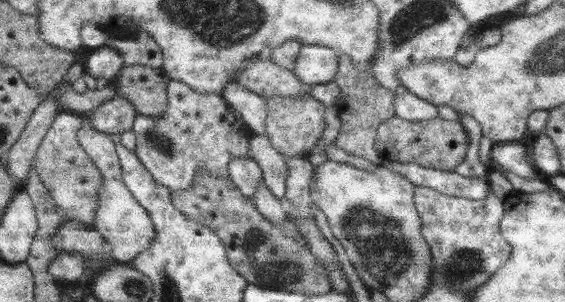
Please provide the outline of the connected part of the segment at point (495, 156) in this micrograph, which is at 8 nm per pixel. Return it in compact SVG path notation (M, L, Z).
M498 142L493 144L491 162L498 163L509 173L515 173L523 179L542 179L542 173L527 161L525 149L523 145L517 142Z

